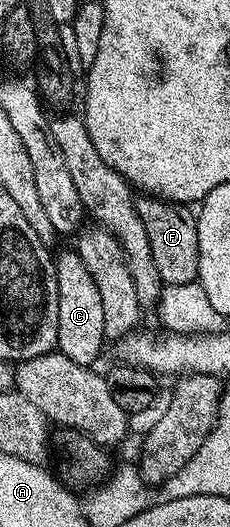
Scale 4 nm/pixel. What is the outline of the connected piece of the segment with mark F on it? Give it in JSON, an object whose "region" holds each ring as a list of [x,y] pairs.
{"region":[[[139,196],[135,207],[149,236],[149,252],[157,264],[163,286],[176,286],[196,281],[199,276],[199,249],[197,248],[197,214],[190,205],[168,202],[154,196]]]}

